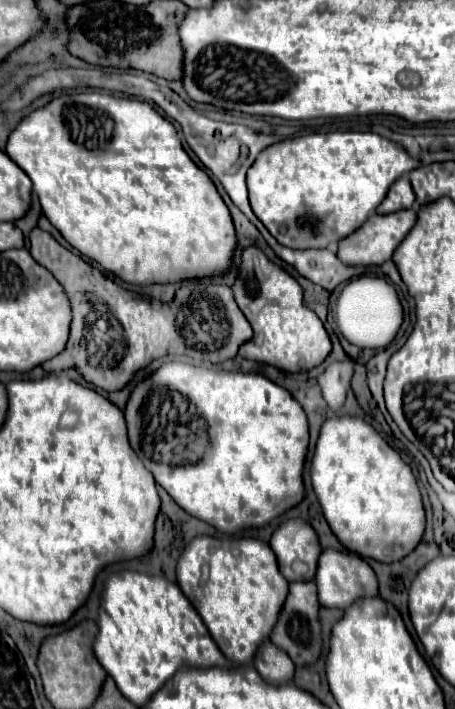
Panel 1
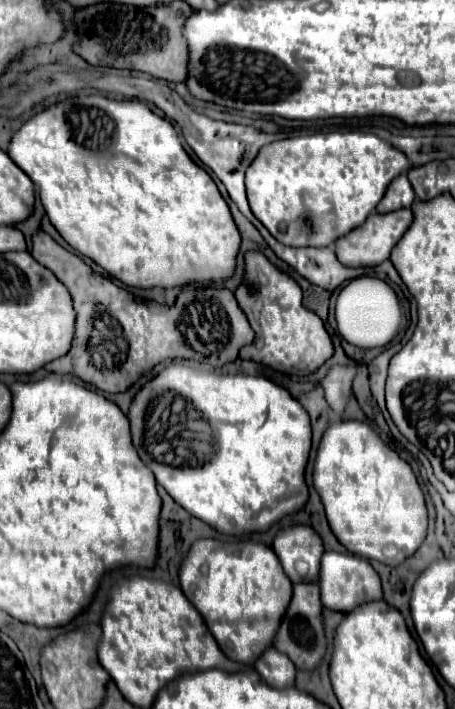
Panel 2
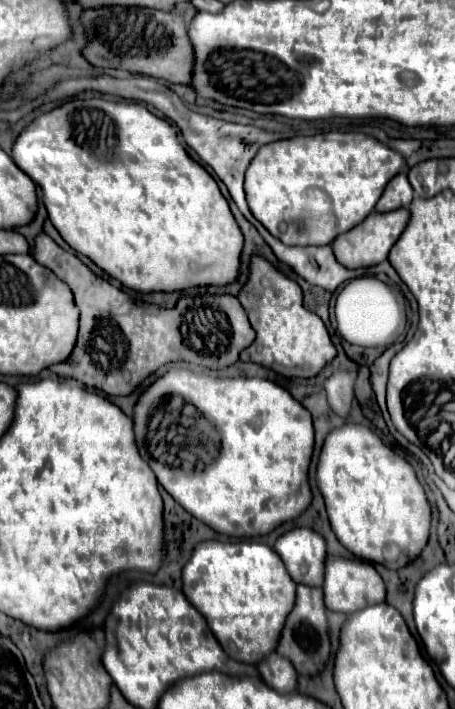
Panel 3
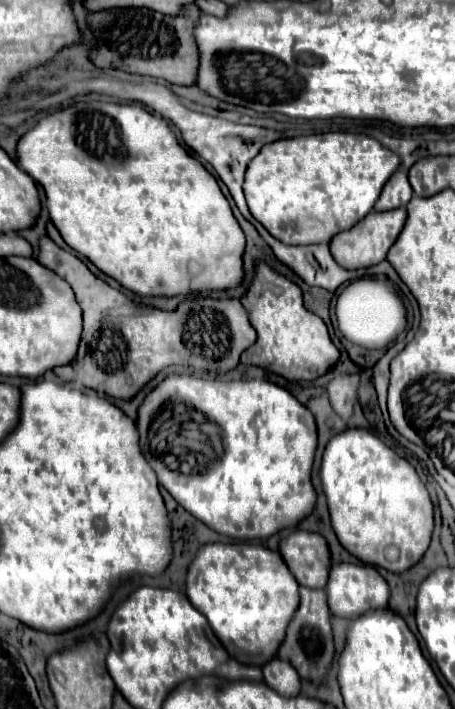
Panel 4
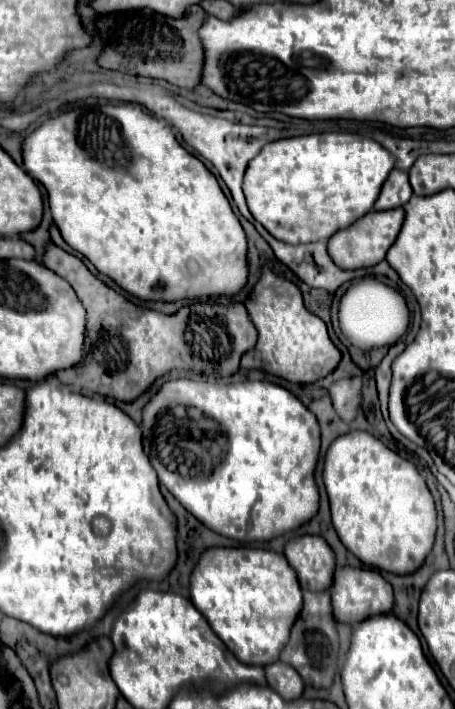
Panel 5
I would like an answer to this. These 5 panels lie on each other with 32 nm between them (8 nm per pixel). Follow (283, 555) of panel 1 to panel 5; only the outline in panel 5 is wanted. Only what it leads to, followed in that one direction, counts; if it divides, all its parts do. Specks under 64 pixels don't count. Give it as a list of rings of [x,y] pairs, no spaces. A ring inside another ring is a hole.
[[[302,534],[294,536],[284,546],[284,556],[298,576],[302,588],[326,590],[328,580],[332,580],[334,552],[322,536]]]

